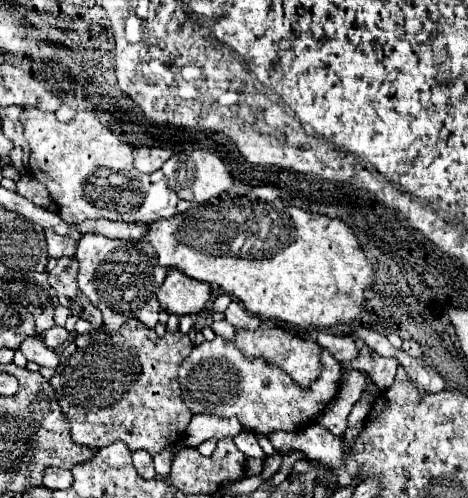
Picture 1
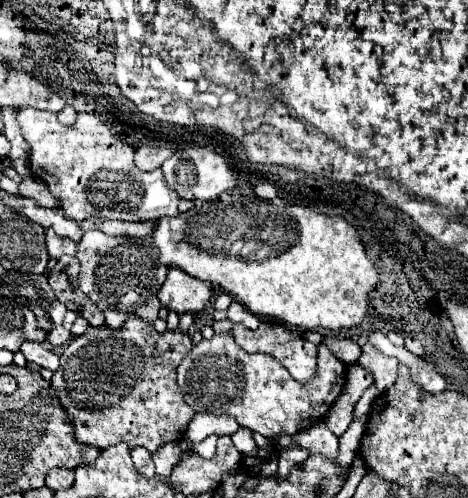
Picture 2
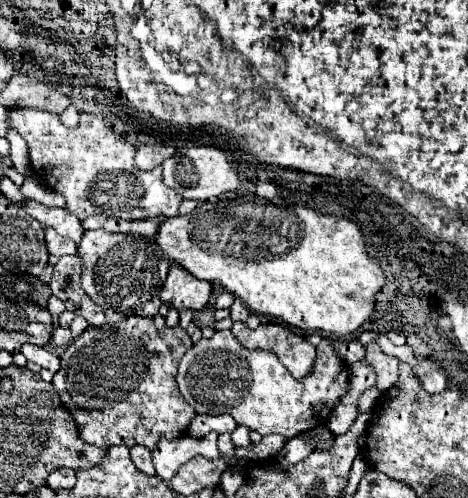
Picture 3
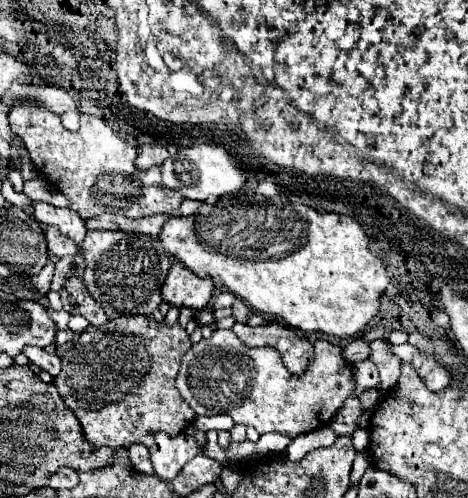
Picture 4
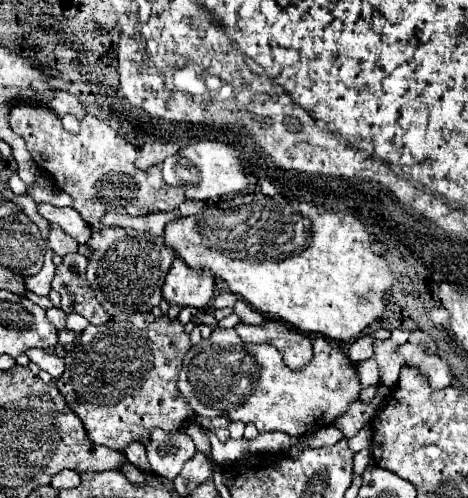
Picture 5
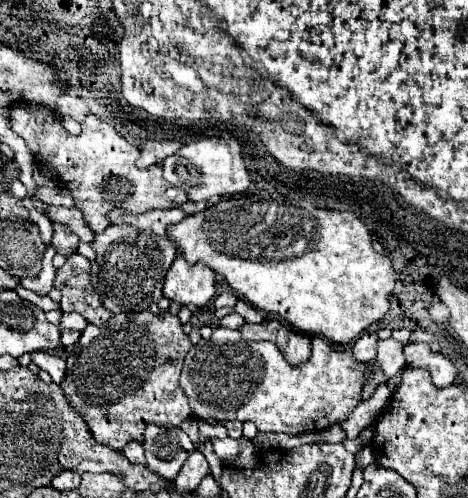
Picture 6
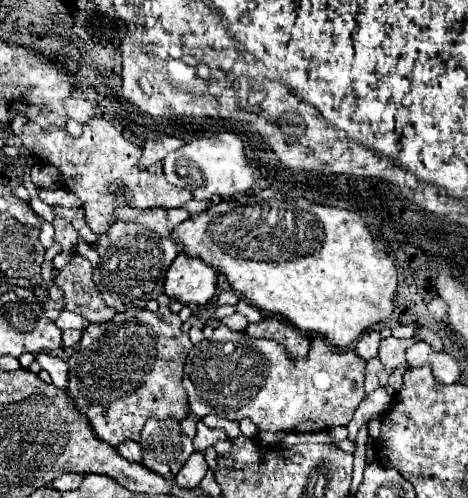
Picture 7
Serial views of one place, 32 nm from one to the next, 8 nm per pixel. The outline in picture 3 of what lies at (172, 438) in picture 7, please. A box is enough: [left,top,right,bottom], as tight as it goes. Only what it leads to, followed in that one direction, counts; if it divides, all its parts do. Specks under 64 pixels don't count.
[152,431,220,482]

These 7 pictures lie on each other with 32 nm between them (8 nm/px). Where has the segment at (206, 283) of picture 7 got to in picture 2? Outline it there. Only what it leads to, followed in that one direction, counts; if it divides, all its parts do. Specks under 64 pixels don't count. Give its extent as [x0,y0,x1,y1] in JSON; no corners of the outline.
[158,266,212,314]

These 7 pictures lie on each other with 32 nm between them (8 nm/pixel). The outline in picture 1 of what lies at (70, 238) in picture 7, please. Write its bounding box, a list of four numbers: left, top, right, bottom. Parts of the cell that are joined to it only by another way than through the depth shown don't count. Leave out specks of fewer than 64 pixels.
[46,230,76,258]

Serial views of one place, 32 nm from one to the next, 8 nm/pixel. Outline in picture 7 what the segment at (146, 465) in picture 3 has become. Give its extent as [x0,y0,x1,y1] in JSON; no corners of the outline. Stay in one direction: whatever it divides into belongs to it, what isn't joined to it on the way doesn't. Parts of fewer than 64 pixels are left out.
[116,440,142,462]

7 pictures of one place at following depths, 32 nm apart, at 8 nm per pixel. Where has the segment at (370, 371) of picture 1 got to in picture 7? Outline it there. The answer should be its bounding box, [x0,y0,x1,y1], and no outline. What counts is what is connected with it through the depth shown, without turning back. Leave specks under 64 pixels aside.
[378,334,420,372]

